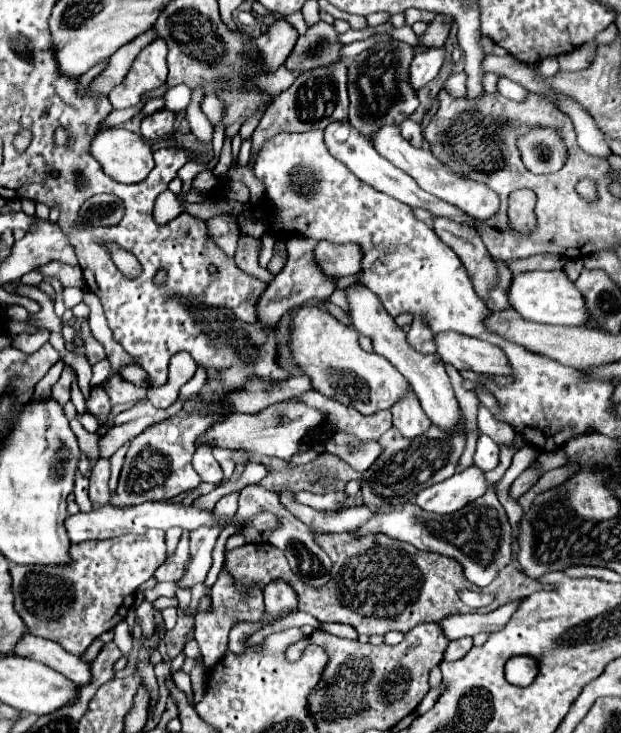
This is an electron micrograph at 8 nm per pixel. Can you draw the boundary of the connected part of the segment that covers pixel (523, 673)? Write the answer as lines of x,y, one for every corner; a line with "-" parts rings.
515,656
505,664
505,678
515,686
529,686
539,672
539,664
529,656

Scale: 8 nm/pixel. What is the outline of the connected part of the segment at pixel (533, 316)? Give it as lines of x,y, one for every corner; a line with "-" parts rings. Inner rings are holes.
533,270
515,276
509,288
509,302
523,318
533,322
585,326
589,320
589,310
585,306
583,294
575,288
563,270

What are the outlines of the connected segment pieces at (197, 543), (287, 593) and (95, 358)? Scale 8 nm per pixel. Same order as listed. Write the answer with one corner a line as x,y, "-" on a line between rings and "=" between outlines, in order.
199,528
189,534
191,560
185,568
183,578
177,582
179,588
191,588
193,584
199,584
205,580
205,576
211,568
211,550
213,550
219,534
221,534
221,530
217,530
217,528
=
273,580
265,586
265,610
269,614
281,614
281,610
291,610
293,606
297,606
297,592
285,580
=
83,322
83,342
85,342
85,358
91,366
105,358
105,350
103,350
101,342
91,334
89,322

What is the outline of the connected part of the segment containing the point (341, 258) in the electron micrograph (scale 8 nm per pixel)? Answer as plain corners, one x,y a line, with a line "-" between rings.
319,242
315,250
315,258
325,270
325,274
333,274
337,278
357,274
361,270
363,252
357,244
333,244
333,242

